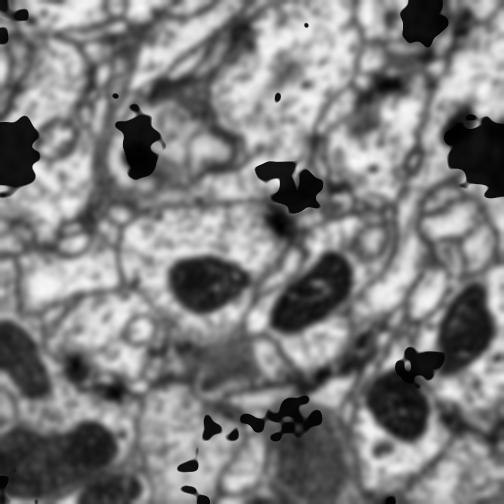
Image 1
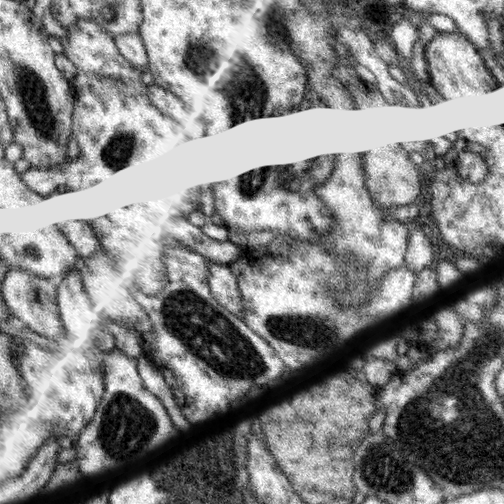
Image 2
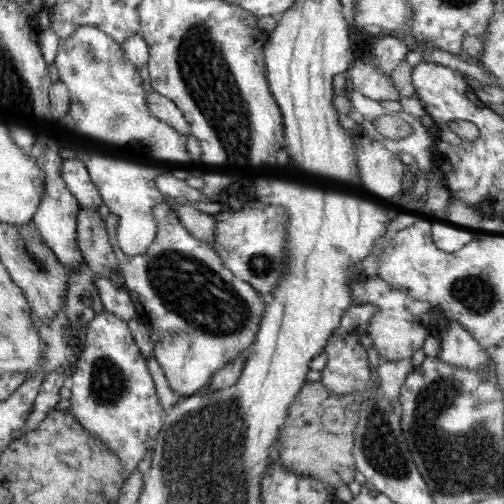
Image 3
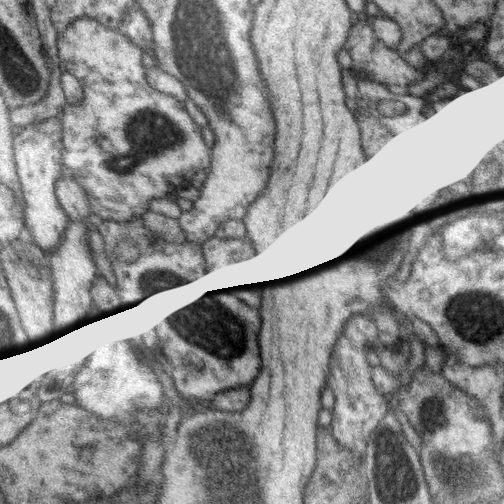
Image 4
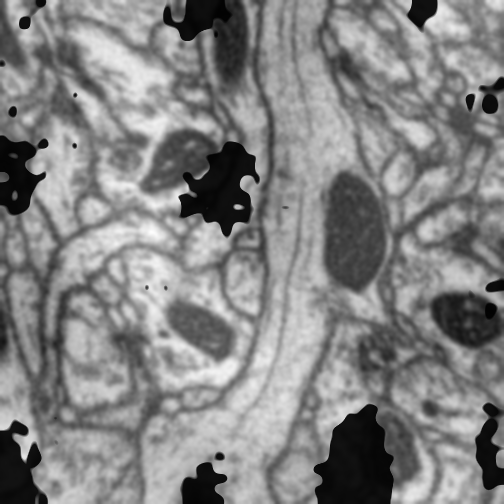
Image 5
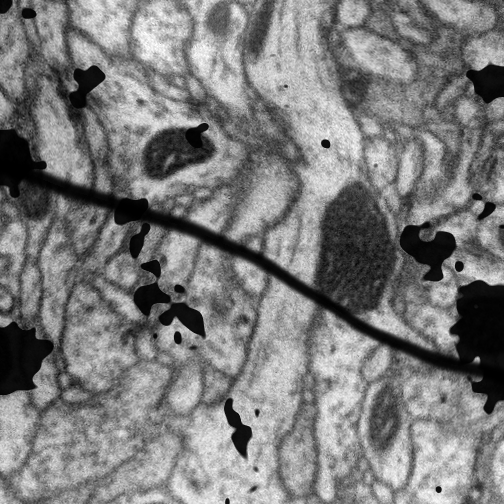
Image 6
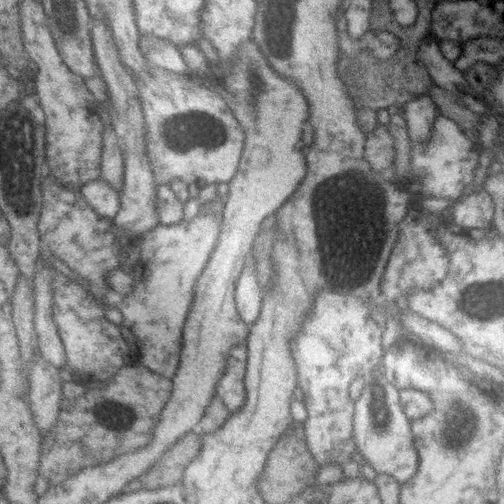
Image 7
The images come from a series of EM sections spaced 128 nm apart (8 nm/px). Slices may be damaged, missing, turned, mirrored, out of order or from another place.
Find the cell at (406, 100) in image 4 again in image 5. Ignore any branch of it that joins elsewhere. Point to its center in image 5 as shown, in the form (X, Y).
(417, 134)

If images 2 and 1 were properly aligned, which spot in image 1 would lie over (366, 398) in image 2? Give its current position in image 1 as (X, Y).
(135, 411)

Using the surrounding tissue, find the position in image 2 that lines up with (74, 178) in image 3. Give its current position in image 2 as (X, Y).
(87, 242)

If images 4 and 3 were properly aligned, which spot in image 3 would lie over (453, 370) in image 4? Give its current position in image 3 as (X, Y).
(458, 353)

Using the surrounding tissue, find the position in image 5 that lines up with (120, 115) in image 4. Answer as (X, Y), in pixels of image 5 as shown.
(146, 134)

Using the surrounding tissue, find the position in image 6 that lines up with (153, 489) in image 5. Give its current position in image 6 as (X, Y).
(173, 477)

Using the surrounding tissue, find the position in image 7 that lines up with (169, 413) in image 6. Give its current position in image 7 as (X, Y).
(170, 425)

